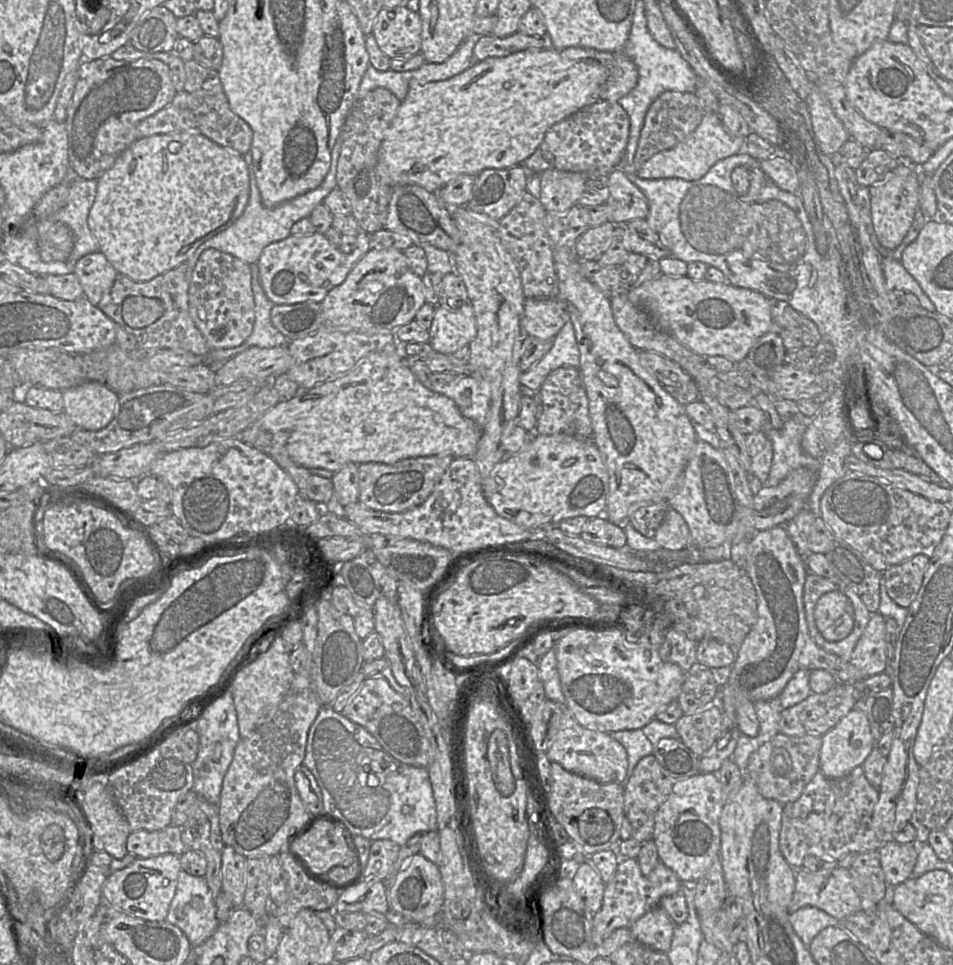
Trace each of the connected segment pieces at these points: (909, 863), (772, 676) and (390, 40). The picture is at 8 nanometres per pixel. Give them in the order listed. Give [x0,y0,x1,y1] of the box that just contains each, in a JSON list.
[[878,840,918,887],[699,525,844,773],[371,6,422,59]]

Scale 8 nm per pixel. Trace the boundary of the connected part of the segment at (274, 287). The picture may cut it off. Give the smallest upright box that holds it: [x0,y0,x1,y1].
[257,231,371,304]

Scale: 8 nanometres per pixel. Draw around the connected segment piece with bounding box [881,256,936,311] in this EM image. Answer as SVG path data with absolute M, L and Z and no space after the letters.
M881 256L881 267L889 288L912 293L918 298L920 306L928 311L936 311L935 306L924 293L919 283L905 270L900 261Z

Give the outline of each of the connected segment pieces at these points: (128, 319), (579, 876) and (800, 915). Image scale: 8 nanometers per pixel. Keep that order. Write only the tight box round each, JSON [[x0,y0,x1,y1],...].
[[121,296,164,329],[572,862,606,913],[789,906,838,946]]

